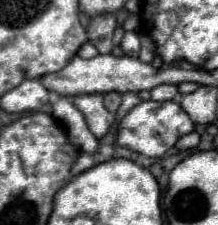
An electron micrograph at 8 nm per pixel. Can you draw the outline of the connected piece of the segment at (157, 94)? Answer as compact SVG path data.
M162 84L162 86L156 86L150 94L152 94L152 100L164 102L164 100L176 100L180 92L178 92L178 86L174 84Z

